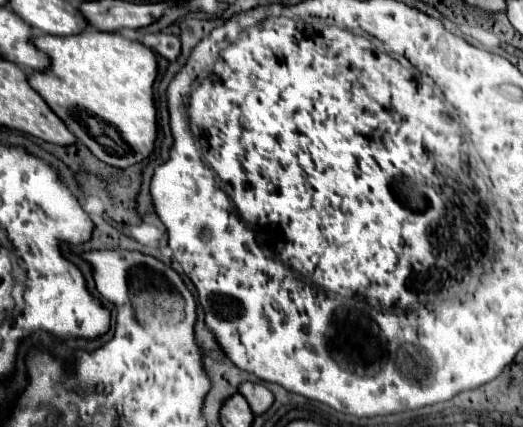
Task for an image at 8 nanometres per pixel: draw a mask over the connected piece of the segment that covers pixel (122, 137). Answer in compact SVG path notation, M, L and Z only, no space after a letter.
M91 27L85 35L39 35L37 47L53 55L53 67L45 75L29 75L31 87L97 159L125 169L151 155L157 135L153 103L157 57L149 47Z

